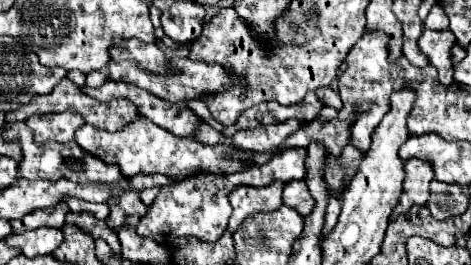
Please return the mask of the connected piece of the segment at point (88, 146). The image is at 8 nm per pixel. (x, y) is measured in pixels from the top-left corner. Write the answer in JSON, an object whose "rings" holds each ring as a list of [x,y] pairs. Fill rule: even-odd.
{"rings":[[[146,117],[134,119],[132,123],[128,123],[116,133],[102,131],[86,123],[76,131],[74,141],[80,145],[84,153],[104,161],[106,165],[118,165],[122,175],[128,175],[128,177],[134,173],[162,173],[174,181],[182,181],[186,179],[186,173],[190,173],[190,169],[206,169],[210,173],[234,173],[238,169],[250,167],[248,163],[242,163],[242,161],[230,161],[230,153],[238,153],[240,149],[232,149],[226,145],[210,147],[210,145],[198,143],[192,137],[176,137],[174,133],[158,125],[150,125]]]}

